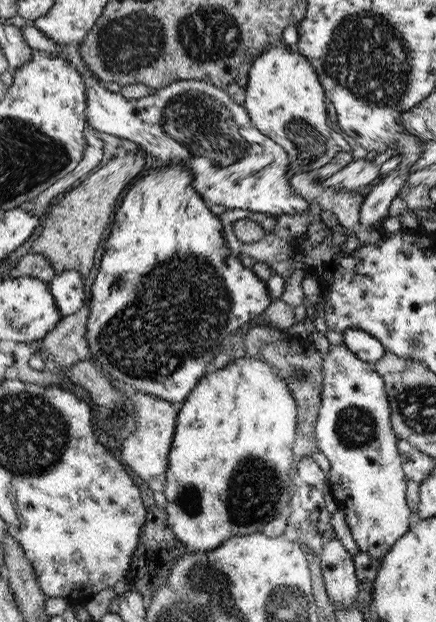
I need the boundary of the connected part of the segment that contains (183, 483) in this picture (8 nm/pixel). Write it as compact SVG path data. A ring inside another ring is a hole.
M253 357L233 359L233 361L229 361L227 365L219 367L214 372L207 372L180 408L176 438L173 441L172 450L168 456L168 471L164 476L163 482L165 487L164 494L165 498L167 498L167 525L169 525L171 531L179 537L190 551L211 551L211 549L221 547L224 541L231 540L232 537L261 531L265 523L273 521L283 511L283 507L289 509L287 505L289 499L291 499L289 469L292 468L292 462L295 459L293 458L292 450L296 442L296 433L299 431L299 423L296 421L297 403L287 383L281 379L281 375L277 373L277 369L273 365L269 365L263 359Z

